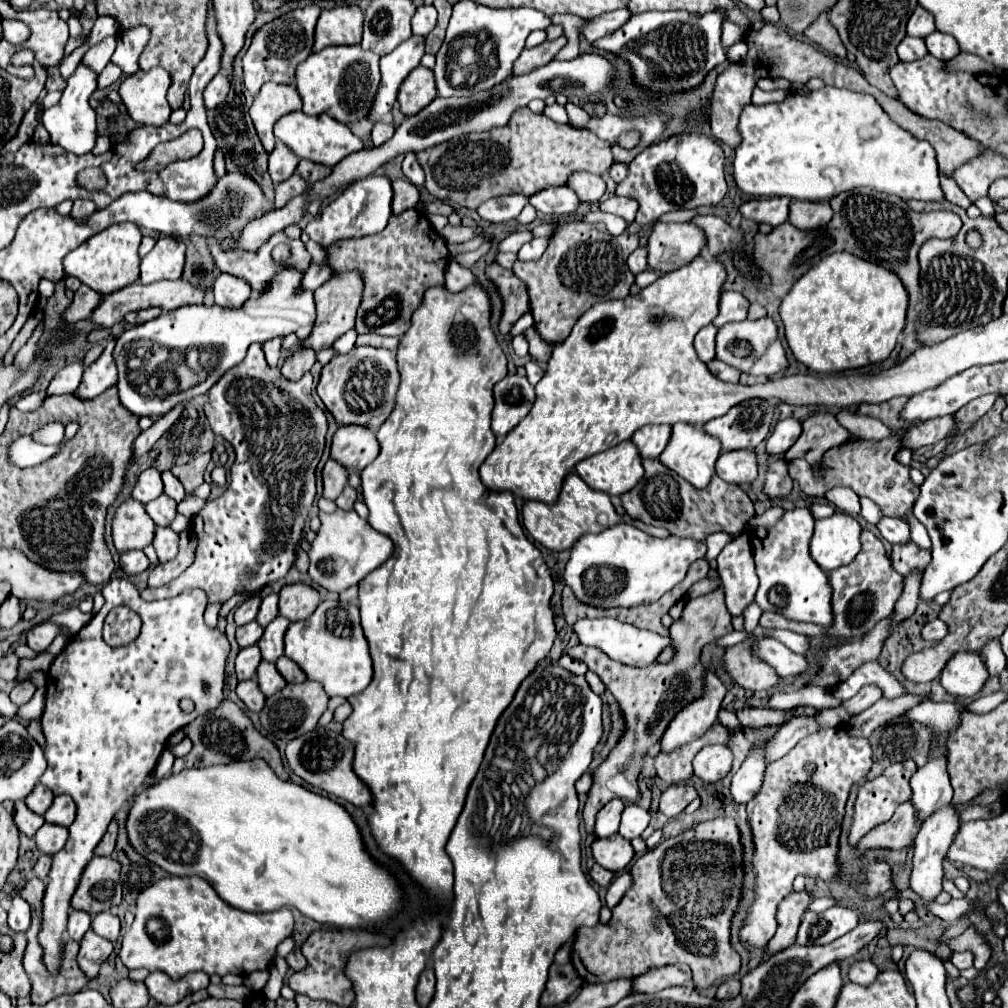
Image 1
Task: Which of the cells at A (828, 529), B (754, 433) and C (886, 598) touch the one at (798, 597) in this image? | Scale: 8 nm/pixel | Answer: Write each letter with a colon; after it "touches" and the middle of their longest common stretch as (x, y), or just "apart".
A: touches (809, 551)
B: apart
C: touches (807, 621)

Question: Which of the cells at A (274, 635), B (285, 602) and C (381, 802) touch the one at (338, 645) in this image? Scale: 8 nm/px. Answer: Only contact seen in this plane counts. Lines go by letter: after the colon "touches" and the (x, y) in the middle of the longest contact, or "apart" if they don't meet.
A: touches (283, 638)
B: touches (309, 615)
C: touches (369, 652)

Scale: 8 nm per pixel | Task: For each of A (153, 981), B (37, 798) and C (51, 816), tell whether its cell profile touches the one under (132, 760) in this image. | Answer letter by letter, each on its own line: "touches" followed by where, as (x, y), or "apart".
A: apart
B: touches (48, 787)
C: touches (73, 802)

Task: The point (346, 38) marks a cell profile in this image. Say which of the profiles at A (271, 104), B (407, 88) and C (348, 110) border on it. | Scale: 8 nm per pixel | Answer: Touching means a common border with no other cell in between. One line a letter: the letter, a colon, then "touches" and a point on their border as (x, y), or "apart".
A: apart
B: apart
C: touches (336, 45)

